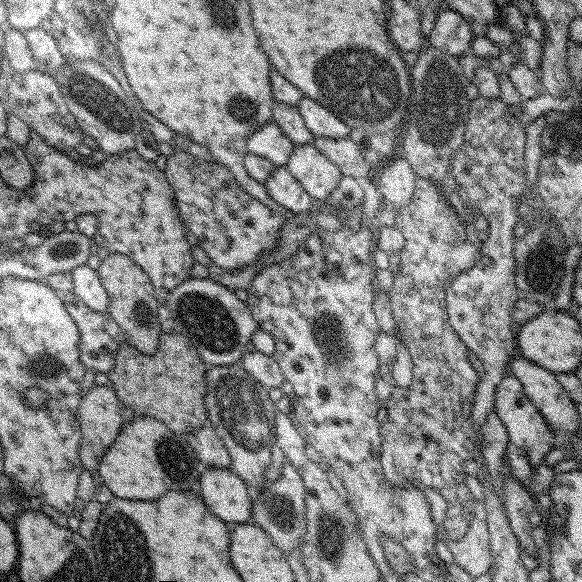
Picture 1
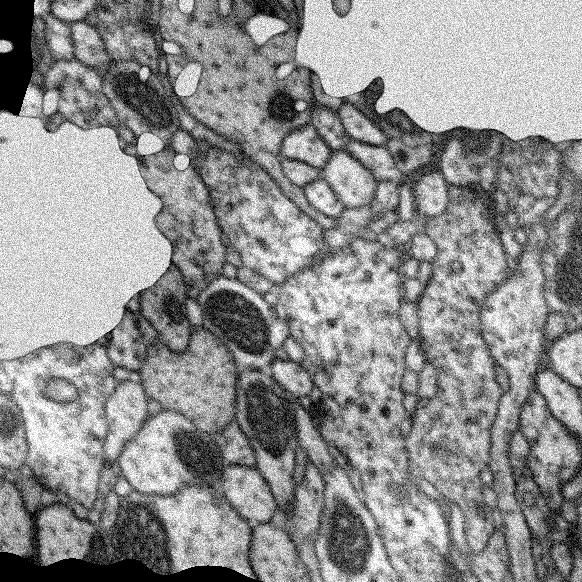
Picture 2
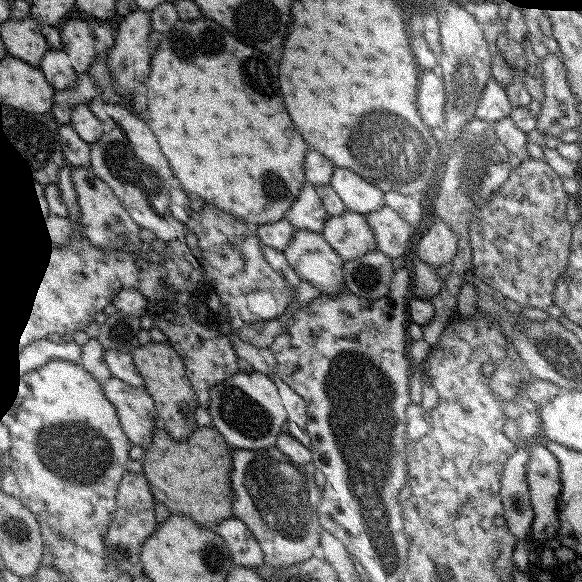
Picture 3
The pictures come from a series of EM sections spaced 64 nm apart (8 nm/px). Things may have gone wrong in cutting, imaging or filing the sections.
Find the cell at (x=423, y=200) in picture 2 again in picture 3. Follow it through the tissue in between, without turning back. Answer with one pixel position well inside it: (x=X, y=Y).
(x=437, y=248)

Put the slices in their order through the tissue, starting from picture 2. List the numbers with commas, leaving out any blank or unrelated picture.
2, 1, 3

